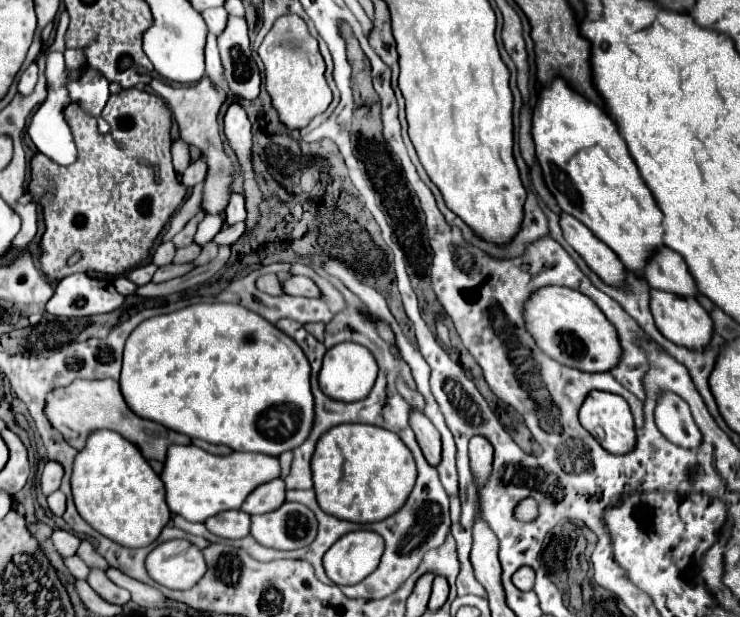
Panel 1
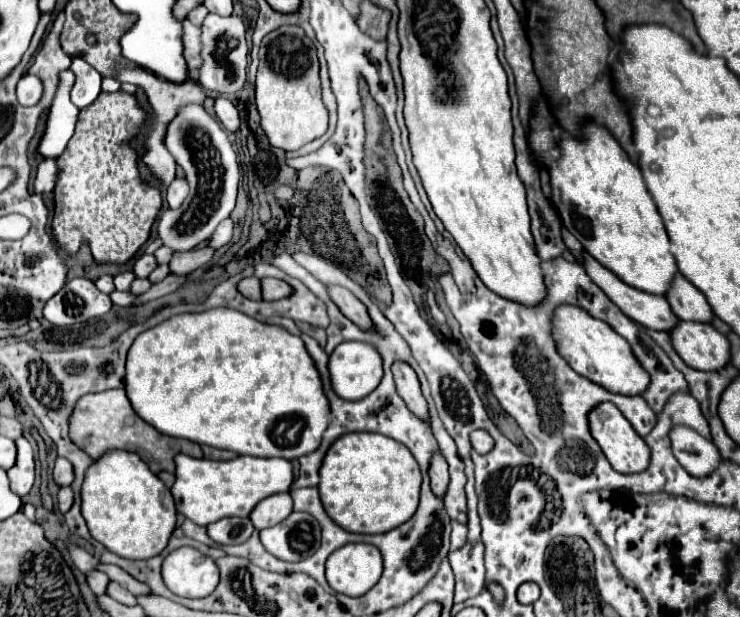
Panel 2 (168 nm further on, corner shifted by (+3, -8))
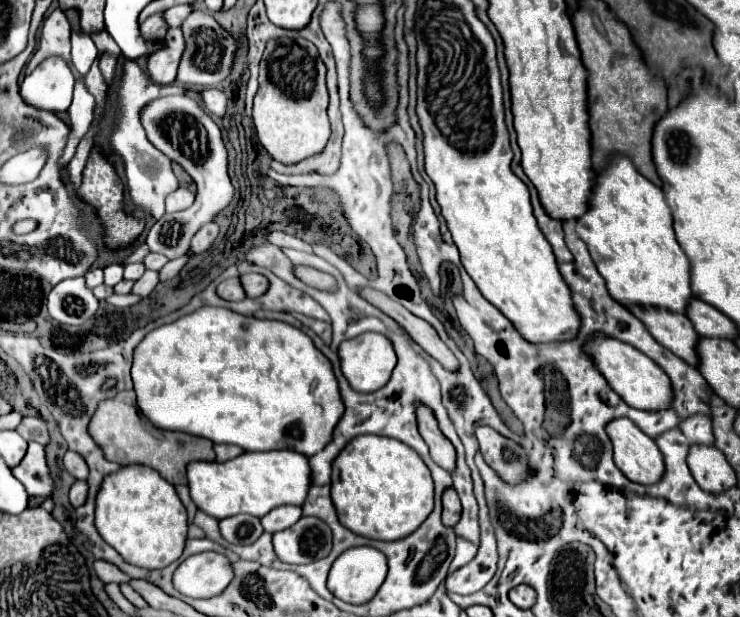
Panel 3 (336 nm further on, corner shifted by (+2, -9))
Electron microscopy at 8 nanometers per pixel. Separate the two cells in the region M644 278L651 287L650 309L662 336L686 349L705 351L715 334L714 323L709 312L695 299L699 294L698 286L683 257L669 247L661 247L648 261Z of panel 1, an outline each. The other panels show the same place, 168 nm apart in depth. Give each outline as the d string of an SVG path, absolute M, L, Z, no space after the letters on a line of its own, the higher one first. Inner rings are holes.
M666 246L656 250L651 256L645 267L644 278L651 289L658 292L692 298L699 294L696 280L686 266L686 261L679 253Z
M655 289L650 290L650 309L653 313L655 325L675 345L681 345L686 349L694 351L705 351L710 346L713 338L714 323L709 312L704 309L697 299L692 297L679 297L674 293L658 292Z

